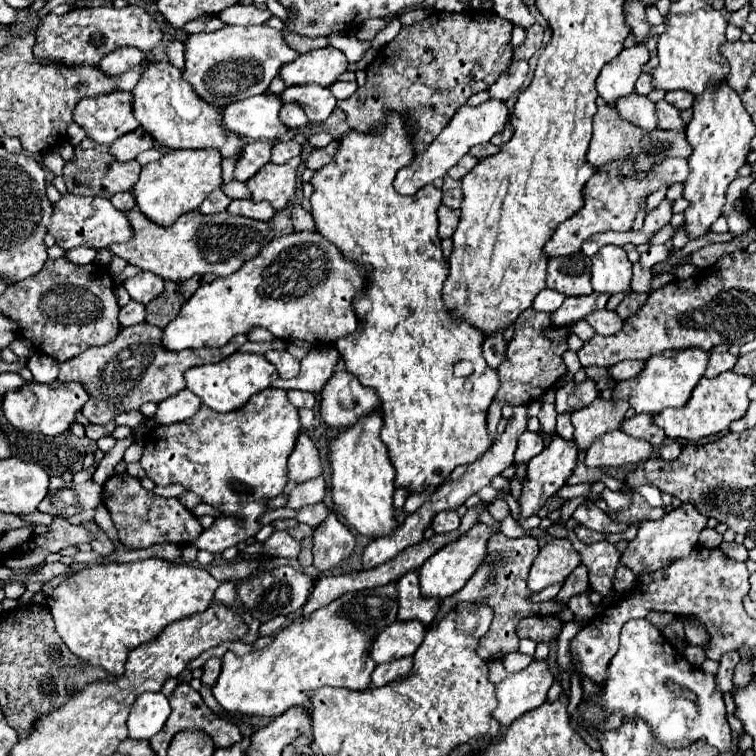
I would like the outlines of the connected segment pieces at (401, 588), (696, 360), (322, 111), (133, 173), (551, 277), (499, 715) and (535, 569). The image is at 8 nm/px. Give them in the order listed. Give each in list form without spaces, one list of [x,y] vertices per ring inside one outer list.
[[[417,569],[405,573],[403,579],[397,581],[397,591],[399,591],[399,613],[397,613],[399,621],[419,619],[421,623],[429,625],[435,619],[439,611],[439,599],[425,599],[421,595]]]
[[[689,347],[689,349],[671,349],[671,351],[661,351],[657,355],[651,355],[645,361],[645,367],[639,371],[629,381],[619,381],[613,389],[613,401],[617,399],[627,399],[629,405],[635,409],[635,413],[659,413],[667,407],[683,407],[695,385],[705,373],[709,361],[709,353],[701,351],[699,347]]]
[[[319,85],[287,87],[279,97],[283,103],[301,105],[309,123],[323,123],[337,105],[337,99],[329,91],[329,87],[319,87]]]
[[[83,139],[81,145],[75,147],[75,161],[65,163],[63,169],[63,179],[67,183],[69,193],[73,195],[87,195],[87,197],[103,197],[103,199],[111,199],[115,193],[119,191],[127,191],[133,189],[133,185],[137,183],[137,173],[141,171],[141,165],[137,169],[137,161],[127,161],[127,163],[119,163],[111,153],[109,153],[109,145],[101,145],[95,139]]]
[[[583,253],[555,257],[547,263],[547,287],[563,295],[589,295],[591,287],[591,259]]]
[[[533,661],[523,671],[505,677],[497,685],[499,705],[493,711],[493,717],[507,727],[527,711],[537,709],[543,701],[547,701],[547,691],[553,681],[549,665],[543,661]]]
[[[553,539],[541,547],[529,573],[529,589],[543,591],[549,585],[561,583],[579,565],[579,553],[569,539]]]

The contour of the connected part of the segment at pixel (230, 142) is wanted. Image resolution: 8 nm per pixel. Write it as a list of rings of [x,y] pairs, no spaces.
[[[149,61],[145,63],[139,83],[131,91],[133,95],[133,113],[135,119],[151,131],[153,139],[167,147],[167,149],[209,149],[215,147],[221,151],[223,157],[241,155],[241,139],[235,133],[229,133],[227,129],[219,127],[221,109],[219,107],[207,107],[195,91],[191,91],[191,85],[187,85],[181,77],[181,71],[173,67],[167,61]]]

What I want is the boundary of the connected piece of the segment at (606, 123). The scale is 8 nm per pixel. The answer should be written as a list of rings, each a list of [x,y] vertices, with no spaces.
[[[599,107],[595,115],[595,133],[589,145],[587,161],[595,167],[603,167],[609,161],[615,159],[625,159],[633,155],[635,161],[635,171],[647,175],[655,165],[663,163],[669,157],[683,157],[687,159],[691,155],[691,145],[685,139],[685,131],[665,131],[665,129],[653,129],[653,131],[643,131],[641,127],[625,121],[617,109],[613,107]]]

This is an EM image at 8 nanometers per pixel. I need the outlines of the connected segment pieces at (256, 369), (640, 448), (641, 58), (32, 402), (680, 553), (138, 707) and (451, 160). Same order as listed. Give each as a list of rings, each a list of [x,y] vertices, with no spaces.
[[[241,351],[225,357],[217,365],[201,365],[201,367],[193,367],[185,371],[187,389],[191,389],[207,407],[221,413],[243,407],[251,395],[267,389],[277,377],[279,377],[277,369],[263,355],[241,353]]]
[[[609,431],[597,437],[585,451],[587,467],[621,467],[625,463],[645,461],[653,455],[653,447],[641,439],[631,439],[623,431]]]
[[[643,43],[623,49],[613,61],[609,61],[599,77],[597,91],[607,103],[615,103],[615,99],[623,95],[631,95],[635,91],[635,81],[641,75],[641,67],[649,61],[649,51]]]
[[[31,381],[27,383],[27,387],[9,391],[3,397],[3,413],[7,421],[21,431],[43,433],[43,435],[61,435],[75,421],[75,413],[87,403],[87,399],[89,395],[85,393],[83,387],[79,387],[79,383],[53,381],[45,385],[45,383]]]
[[[681,503],[677,509],[671,509],[657,521],[643,521],[637,537],[629,541],[625,553],[621,555],[621,563],[627,565],[635,575],[643,575],[667,567],[669,563],[687,557],[693,551],[693,547],[699,541],[699,533],[705,529],[705,525],[707,525],[707,517],[699,513],[695,505]]]
[[[143,693],[133,703],[127,727],[131,739],[151,739],[169,717],[169,701],[163,693]]]
[[[489,99],[483,105],[471,107],[471,105],[463,105],[451,119],[451,123],[441,131],[441,135],[423,151],[419,153],[411,165],[403,167],[397,177],[395,177],[395,191],[401,195],[415,195],[421,187],[425,187],[427,183],[433,183],[439,177],[445,177],[447,171],[463,157],[469,153],[469,149],[473,145],[479,145],[483,141],[489,141],[495,133],[501,133],[505,123],[509,117],[509,109],[503,101],[497,99]]]

